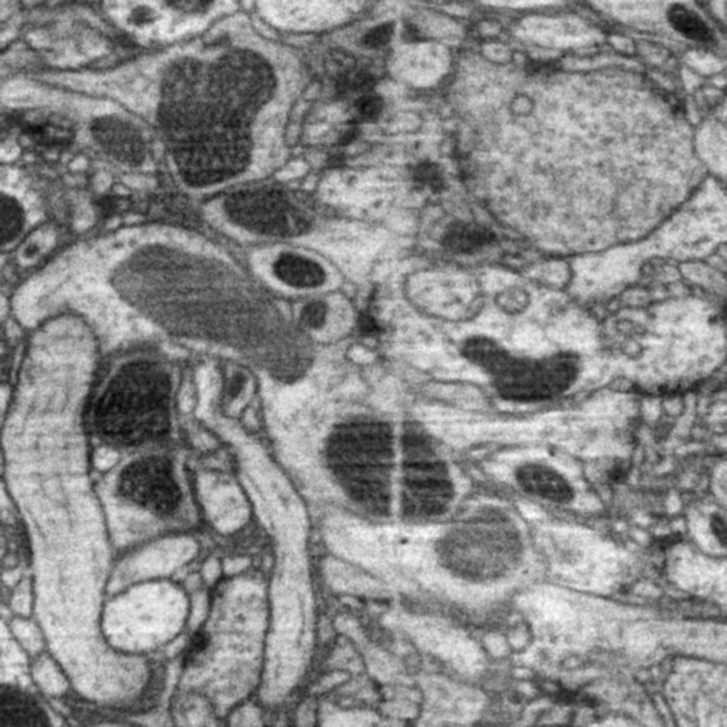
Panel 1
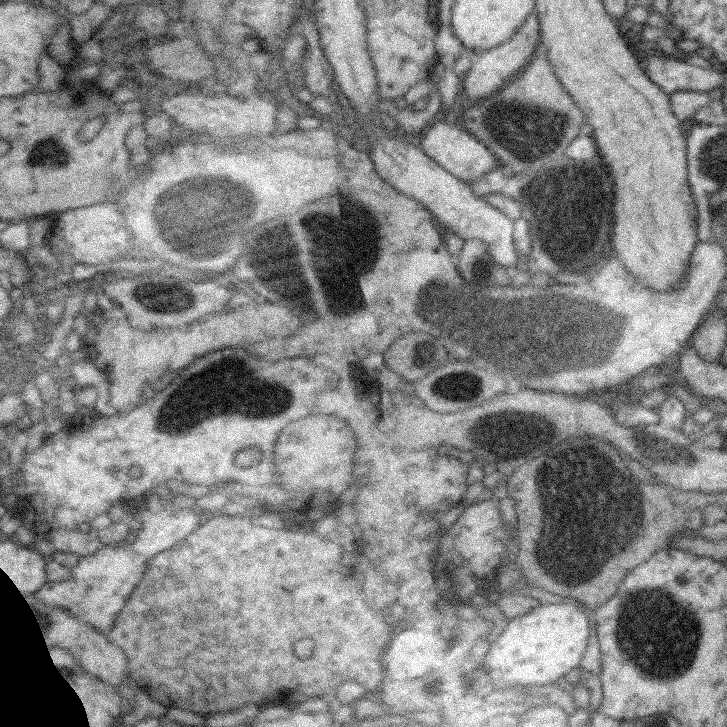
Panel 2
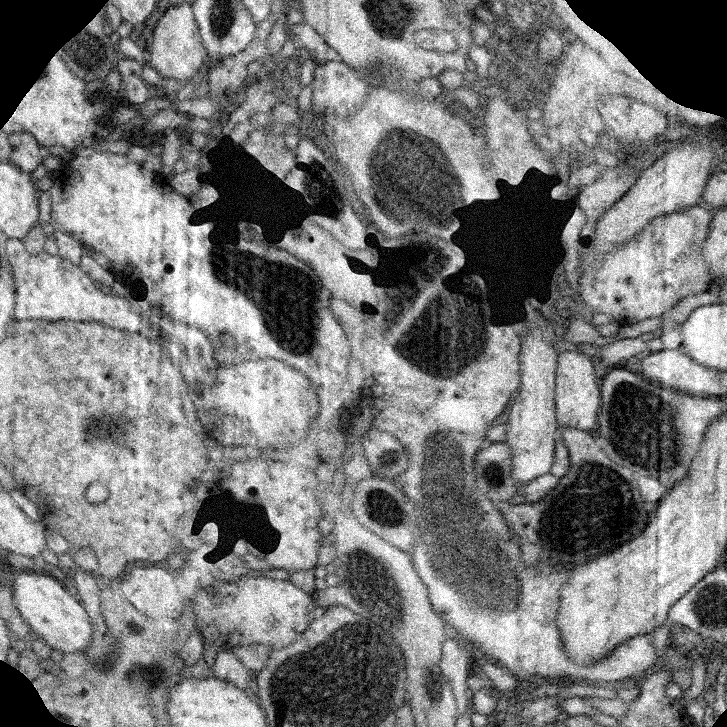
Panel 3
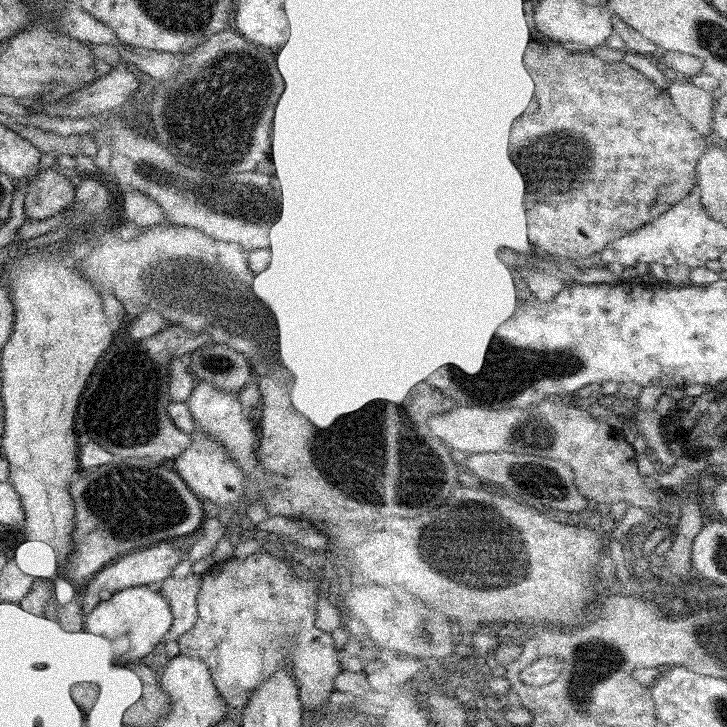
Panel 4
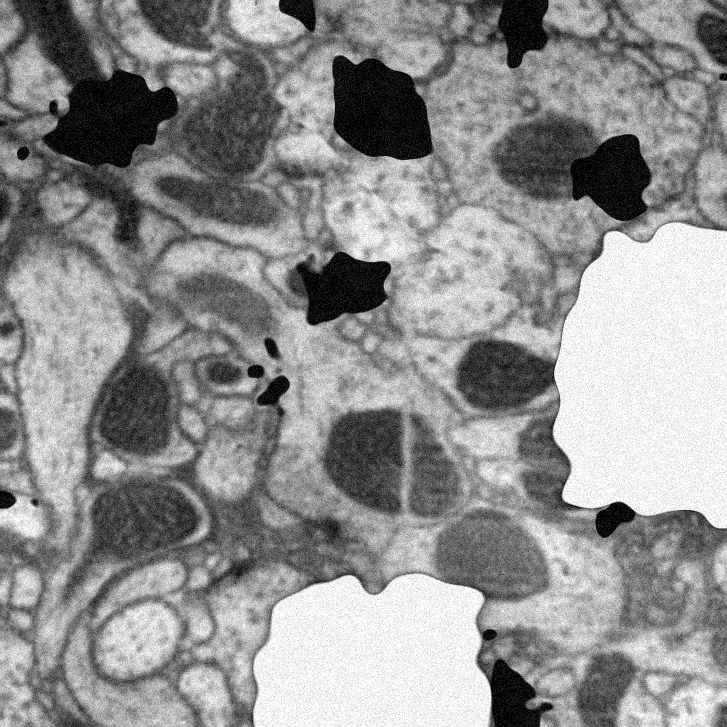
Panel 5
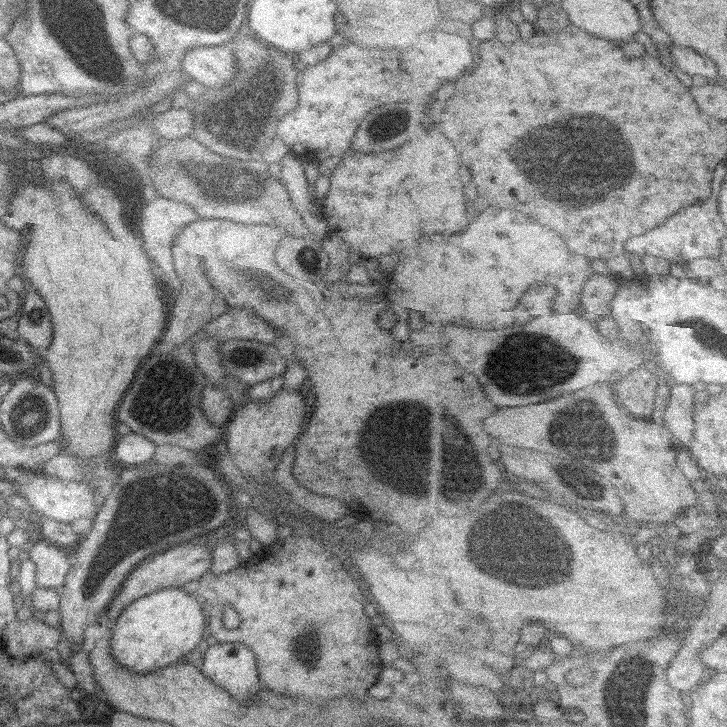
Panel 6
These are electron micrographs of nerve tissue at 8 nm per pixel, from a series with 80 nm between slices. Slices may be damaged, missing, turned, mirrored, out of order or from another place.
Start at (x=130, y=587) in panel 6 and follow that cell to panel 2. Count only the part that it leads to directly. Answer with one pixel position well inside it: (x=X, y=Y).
(x=495, y=66)

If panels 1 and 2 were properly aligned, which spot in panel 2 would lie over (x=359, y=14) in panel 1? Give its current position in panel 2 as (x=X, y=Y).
(x=481, y=651)

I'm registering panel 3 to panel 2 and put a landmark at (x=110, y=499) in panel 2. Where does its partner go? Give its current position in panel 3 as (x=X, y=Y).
(x=124, y=252)

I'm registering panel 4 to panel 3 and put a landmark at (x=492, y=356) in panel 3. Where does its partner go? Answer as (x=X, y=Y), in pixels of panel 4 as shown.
(x=302, y=458)

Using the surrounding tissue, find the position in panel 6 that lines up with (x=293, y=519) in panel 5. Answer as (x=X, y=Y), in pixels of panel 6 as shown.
(x=321, y=506)

